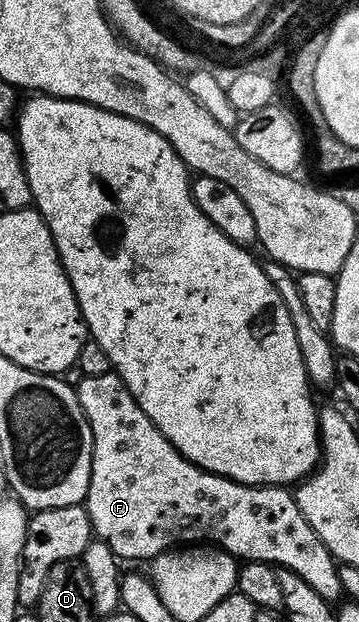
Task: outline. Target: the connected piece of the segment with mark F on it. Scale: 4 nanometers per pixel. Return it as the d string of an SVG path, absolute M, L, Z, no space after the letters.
M112 370L99 377L81 375L75 383L77 400L91 425L93 456L91 457L91 481L83 504L93 526L94 536L102 539L118 557L118 560L145 559L152 561L157 555L176 548L178 545L212 545L220 547L238 561L250 563L263 561L278 569L299 573L319 597L331 605L342 602L341 575L339 564L332 553L319 541L319 533L311 529L307 517L299 509L292 490L284 486L252 487L246 483L236 483L222 475L216 475L195 466L183 457L155 429L151 417L139 409L135 397L123 385L123 381Z

